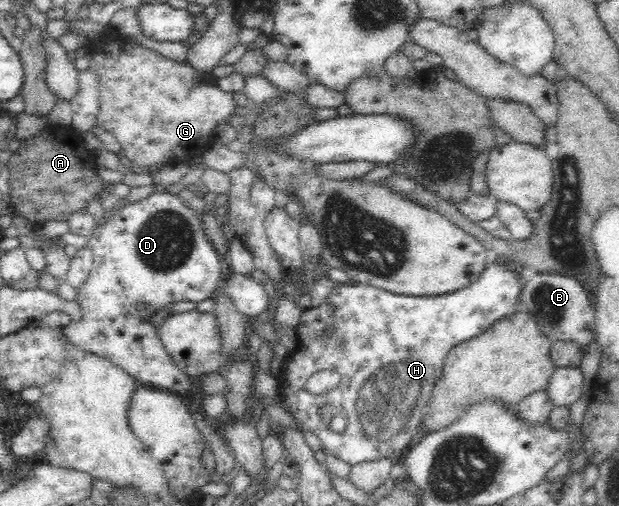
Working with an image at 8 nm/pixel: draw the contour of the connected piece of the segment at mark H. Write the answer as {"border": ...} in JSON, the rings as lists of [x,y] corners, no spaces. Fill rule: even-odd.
{"border":[[[498,257],[493,263],[486,264],[485,271],[473,284],[438,296],[413,297],[362,283],[335,283],[324,304],[307,308],[302,313],[295,330],[299,343],[296,350],[289,354],[286,364],[283,364],[278,380],[282,384],[280,394],[288,402],[293,418],[315,434],[330,455],[350,466],[379,458],[397,460],[404,454],[404,448],[410,446],[412,436],[418,432],[434,385],[442,377],[450,349],[517,312],[515,305],[525,281],[512,264],[512,260]],[[322,370],[337,372],[340,375],[338,386],[324,394],[309,393],[304,389],[304,384],[315,372]],[[326,402],[336,408],[329,424],[322,422],[319,413]]]}

